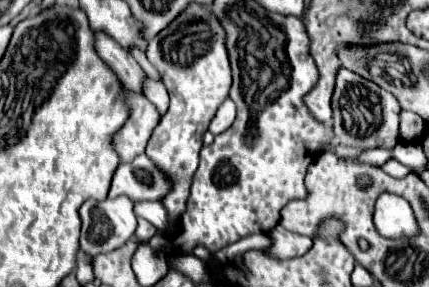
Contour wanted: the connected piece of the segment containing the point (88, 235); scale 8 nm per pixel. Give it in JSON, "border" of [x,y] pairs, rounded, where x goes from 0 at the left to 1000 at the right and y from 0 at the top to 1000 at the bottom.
{"border":[[[273,683],[273,690],[249,690],[249,697],[203,697],[193,704],[189,732],[189,871],[226,892],[226,885],[245,885],[254,871],[268,871],[277,857],[287,857],[315,808],[319,794],[319,767],[310,746],[310,704],[301,704],[301,690],[291,683]]]}

